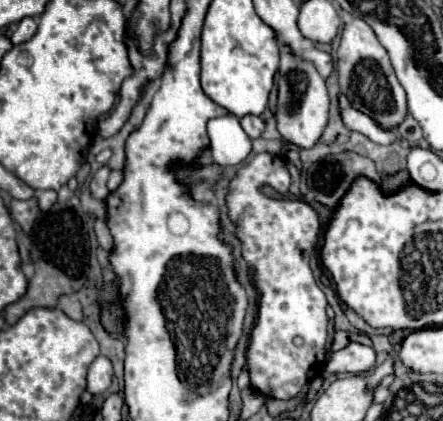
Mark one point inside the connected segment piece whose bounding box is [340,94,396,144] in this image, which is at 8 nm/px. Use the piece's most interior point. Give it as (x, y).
(359, 122)

